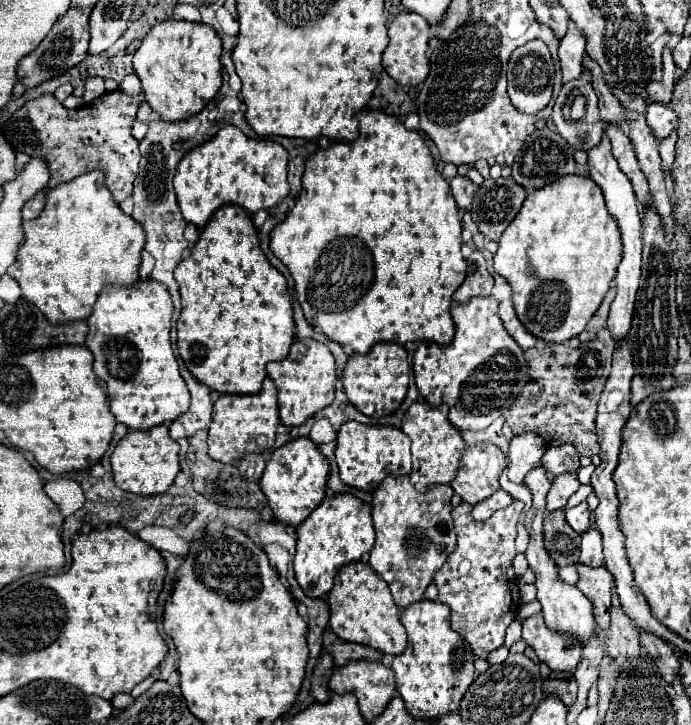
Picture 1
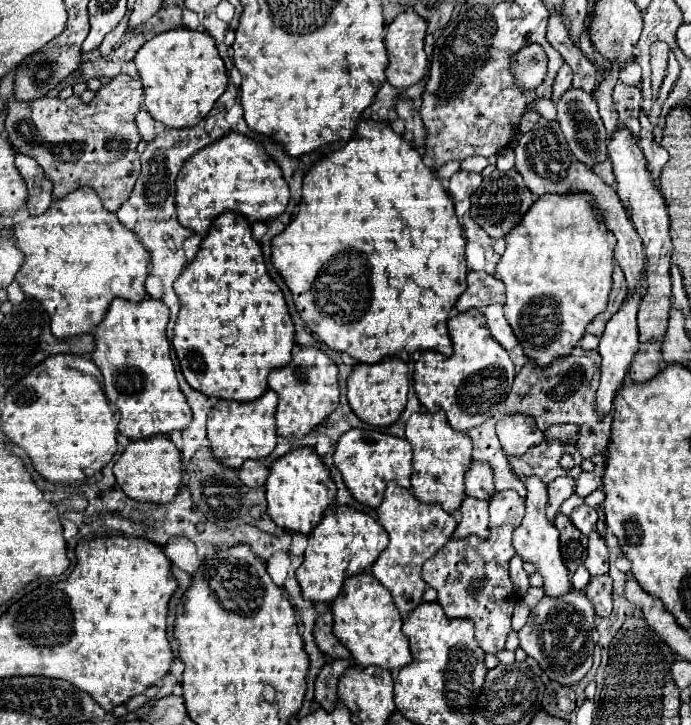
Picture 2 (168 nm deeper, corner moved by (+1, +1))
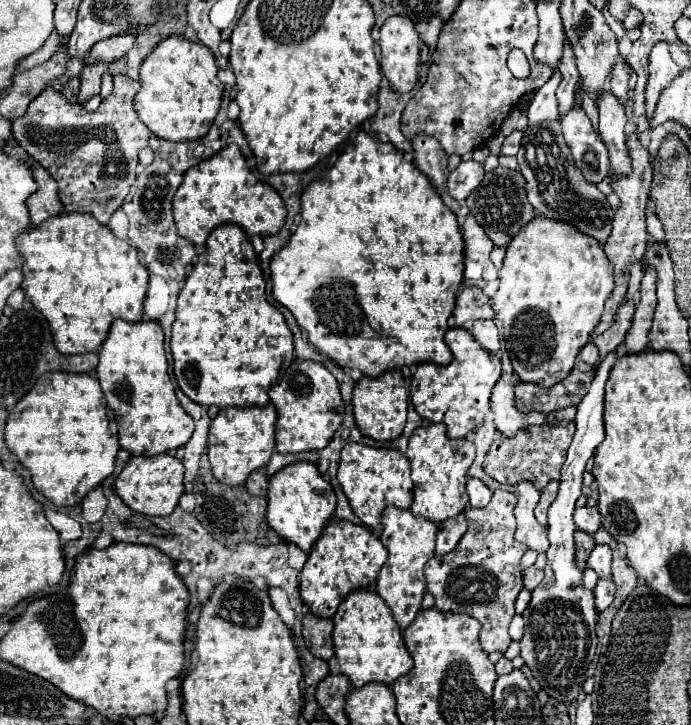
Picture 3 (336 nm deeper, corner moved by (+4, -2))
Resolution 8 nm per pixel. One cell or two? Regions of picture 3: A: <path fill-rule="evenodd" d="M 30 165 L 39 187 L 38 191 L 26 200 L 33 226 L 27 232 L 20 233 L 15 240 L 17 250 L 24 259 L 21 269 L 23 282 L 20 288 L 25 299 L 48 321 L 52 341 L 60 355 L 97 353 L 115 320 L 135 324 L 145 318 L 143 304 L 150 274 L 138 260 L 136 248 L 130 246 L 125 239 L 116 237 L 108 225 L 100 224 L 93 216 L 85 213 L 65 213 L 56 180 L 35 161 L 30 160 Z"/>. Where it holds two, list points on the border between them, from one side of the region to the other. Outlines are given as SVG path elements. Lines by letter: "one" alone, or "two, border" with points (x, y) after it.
A: two, border (64, 213), (46, 219), (38, 226), (33, 226)

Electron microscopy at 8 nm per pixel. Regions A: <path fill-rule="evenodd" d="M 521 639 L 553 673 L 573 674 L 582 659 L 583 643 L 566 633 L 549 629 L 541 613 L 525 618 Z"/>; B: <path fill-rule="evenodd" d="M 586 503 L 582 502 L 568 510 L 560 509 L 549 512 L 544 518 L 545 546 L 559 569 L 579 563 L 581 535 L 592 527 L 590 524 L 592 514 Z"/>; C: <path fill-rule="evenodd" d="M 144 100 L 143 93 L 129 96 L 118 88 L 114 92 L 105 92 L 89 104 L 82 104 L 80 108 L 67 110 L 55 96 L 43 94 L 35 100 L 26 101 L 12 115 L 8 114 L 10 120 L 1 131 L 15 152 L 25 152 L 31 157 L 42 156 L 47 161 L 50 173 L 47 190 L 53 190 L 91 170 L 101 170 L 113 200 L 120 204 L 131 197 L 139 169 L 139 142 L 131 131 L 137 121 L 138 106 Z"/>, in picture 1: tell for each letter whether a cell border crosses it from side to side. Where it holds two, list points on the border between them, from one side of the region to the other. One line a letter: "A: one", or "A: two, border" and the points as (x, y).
A: one
B: two, border (565, 510), (565, 520), (580, 535)
C: one

